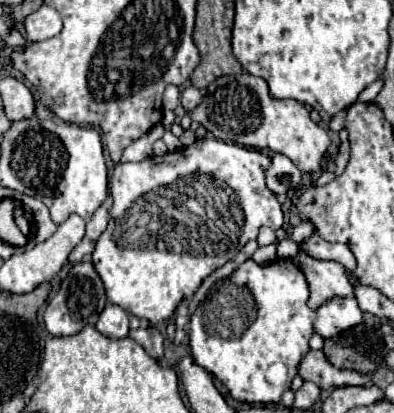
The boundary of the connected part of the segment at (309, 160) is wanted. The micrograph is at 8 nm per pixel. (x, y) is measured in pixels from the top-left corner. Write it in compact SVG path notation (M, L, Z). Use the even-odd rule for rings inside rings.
M247 72L239 76L221 76L211 82L203 94L203 102L193 108L189 116L223 142L257 150L269 148L285 154L301 172L317 172L331 144L325 128L309 118L301 102L271 98L265 80Z

